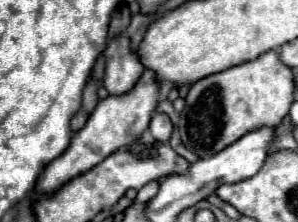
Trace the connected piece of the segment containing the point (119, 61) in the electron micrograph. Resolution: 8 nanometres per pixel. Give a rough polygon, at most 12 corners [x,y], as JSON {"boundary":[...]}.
{"boundary":[[126,33],[104,51],[102,83],[110,95],[130,91],[144,71]]}

